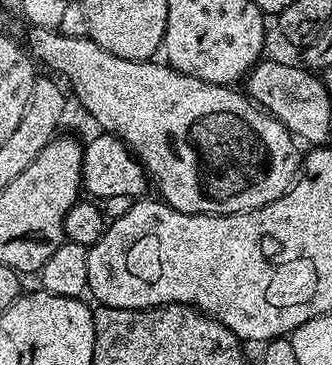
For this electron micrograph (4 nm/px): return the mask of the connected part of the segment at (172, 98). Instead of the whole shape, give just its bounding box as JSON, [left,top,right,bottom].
[24,27,298,216]

